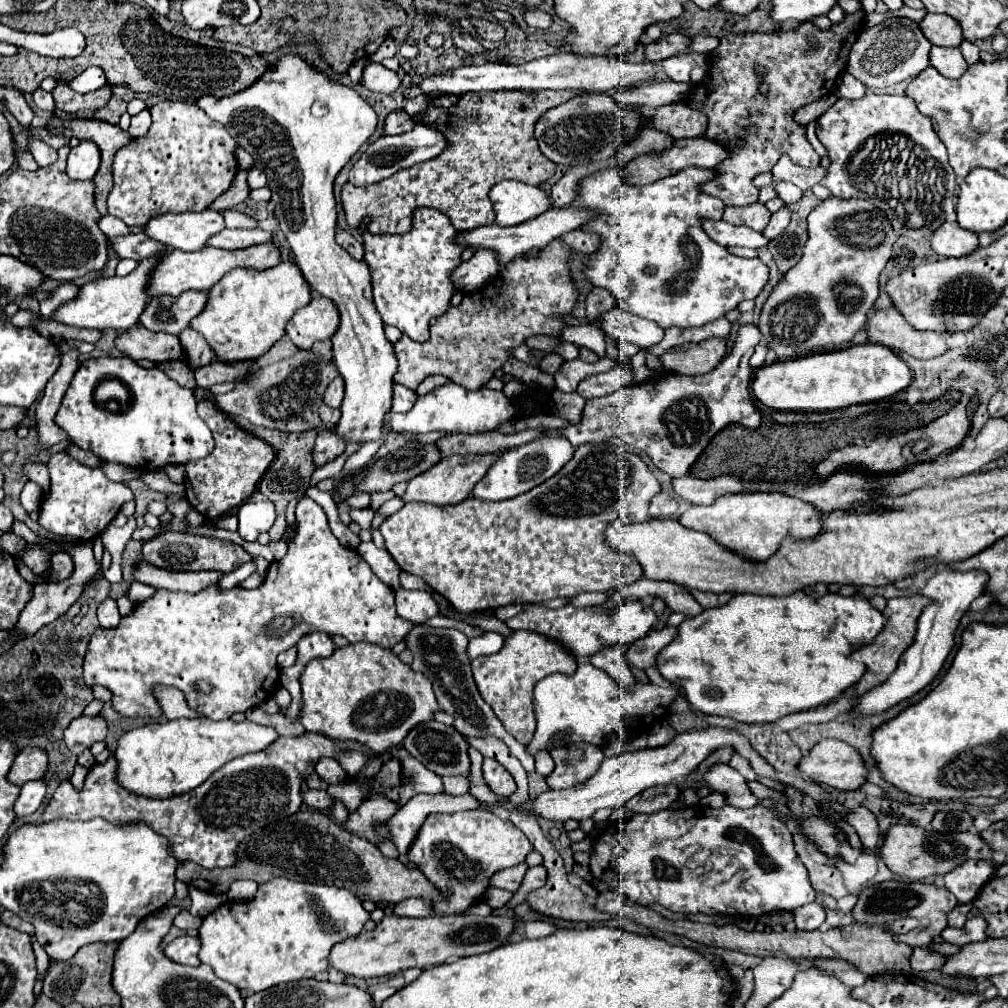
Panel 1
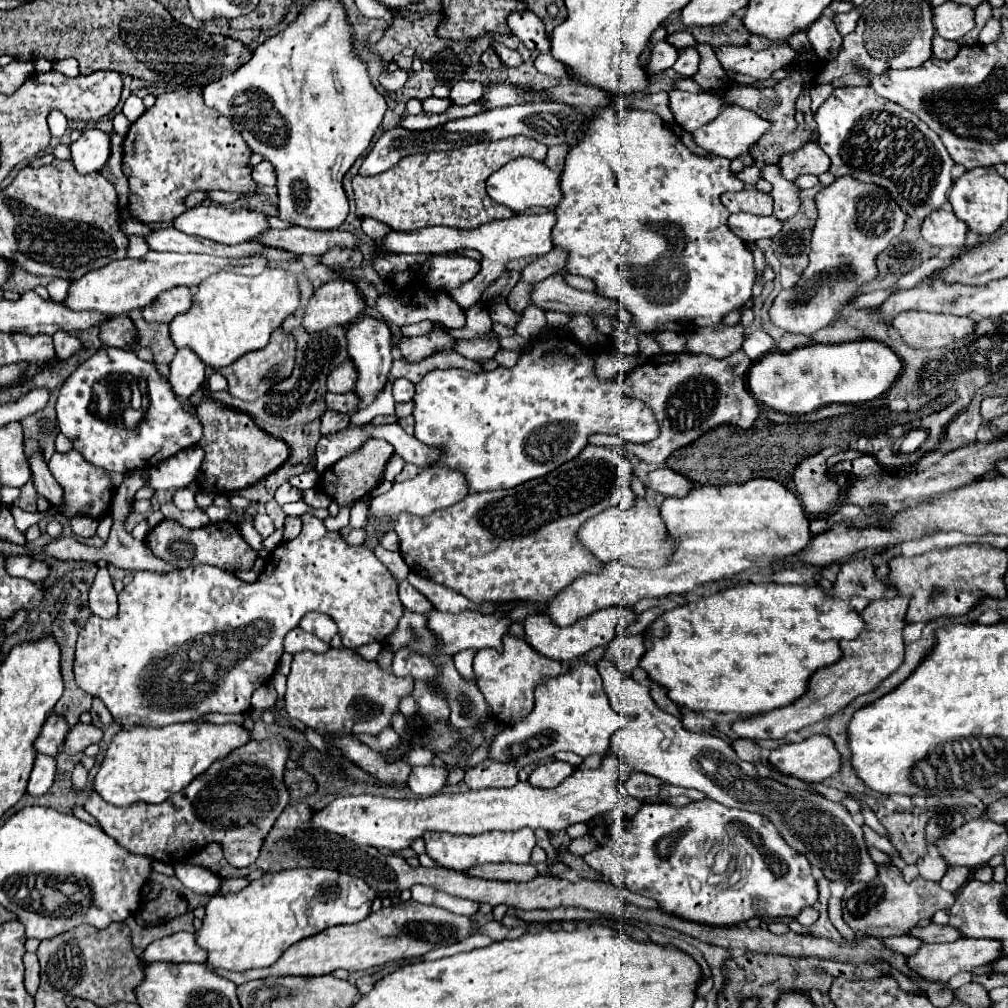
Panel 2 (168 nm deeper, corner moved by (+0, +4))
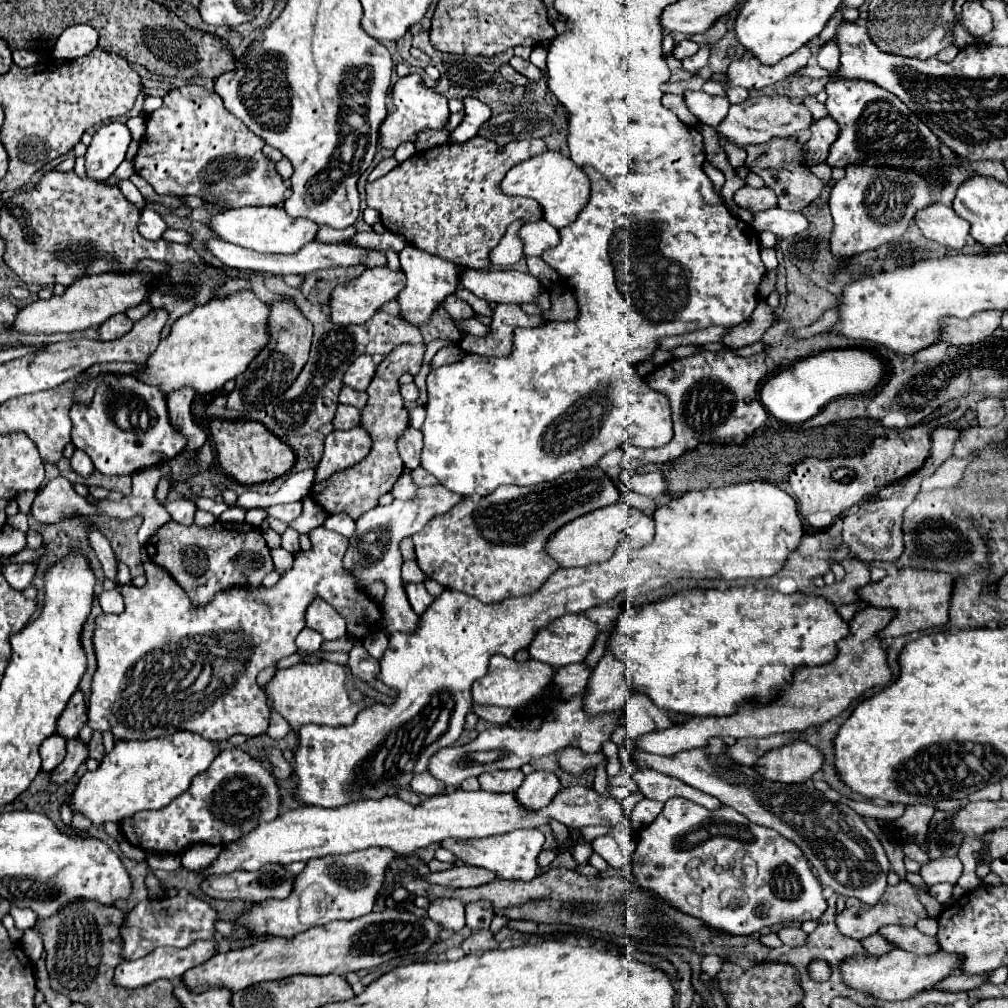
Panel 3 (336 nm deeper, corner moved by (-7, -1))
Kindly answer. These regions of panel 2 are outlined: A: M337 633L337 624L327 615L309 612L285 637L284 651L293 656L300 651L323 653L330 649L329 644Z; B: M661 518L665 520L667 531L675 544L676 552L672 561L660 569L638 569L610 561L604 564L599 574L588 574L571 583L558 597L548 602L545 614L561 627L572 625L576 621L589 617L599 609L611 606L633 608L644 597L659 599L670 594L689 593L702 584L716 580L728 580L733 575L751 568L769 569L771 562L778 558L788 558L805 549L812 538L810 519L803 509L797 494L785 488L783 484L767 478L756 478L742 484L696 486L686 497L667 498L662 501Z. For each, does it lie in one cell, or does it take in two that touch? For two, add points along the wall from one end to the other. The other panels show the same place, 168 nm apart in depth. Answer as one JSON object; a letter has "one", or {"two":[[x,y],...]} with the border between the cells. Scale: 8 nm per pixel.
{"A":{"two":[[298,626],[307,632],[315,634],[328,644]]},"B":"one"}

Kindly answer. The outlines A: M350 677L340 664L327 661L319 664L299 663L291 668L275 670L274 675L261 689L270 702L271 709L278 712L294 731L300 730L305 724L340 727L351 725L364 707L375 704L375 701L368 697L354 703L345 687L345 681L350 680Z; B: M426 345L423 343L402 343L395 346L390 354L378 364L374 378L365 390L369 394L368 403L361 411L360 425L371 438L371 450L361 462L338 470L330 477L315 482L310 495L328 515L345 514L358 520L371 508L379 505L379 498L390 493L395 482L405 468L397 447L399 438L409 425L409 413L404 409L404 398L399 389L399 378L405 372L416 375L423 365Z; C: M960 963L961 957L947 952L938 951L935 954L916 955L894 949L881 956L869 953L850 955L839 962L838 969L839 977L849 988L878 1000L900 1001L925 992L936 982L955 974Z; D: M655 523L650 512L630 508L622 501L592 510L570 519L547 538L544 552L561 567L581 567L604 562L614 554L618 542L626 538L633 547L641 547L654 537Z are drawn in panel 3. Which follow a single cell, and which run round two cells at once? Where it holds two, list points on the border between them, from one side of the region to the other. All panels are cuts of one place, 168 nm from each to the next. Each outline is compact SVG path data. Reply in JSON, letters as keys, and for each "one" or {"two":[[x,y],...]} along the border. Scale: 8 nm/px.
{"A":"one","B":"one","C":"one","D":"one"}

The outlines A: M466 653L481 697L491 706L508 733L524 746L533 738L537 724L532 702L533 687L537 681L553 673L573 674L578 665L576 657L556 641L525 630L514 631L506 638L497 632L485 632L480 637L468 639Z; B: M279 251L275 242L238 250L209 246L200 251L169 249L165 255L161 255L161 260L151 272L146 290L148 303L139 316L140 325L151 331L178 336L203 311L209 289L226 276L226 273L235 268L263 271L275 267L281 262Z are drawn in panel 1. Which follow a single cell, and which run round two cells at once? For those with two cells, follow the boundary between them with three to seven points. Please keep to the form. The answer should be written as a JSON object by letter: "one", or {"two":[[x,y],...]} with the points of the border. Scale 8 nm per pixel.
{"A":{"two":[[504,638],[502,645],[496,652],[479,655],[469,660]]},"B":{"two":[[207,292],[189,289],[177,296],[162,295],[148,300]]}}

